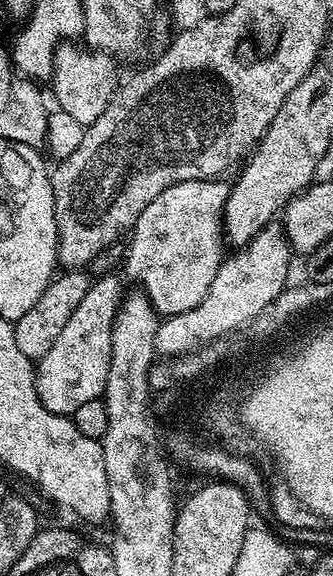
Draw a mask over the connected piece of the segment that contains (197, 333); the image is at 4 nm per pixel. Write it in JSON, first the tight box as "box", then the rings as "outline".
{"box":[155,225,293,359],"outline":[[[278,225],[266,226],[248,246],[236,249],[235,255],[224,257],[205,300],[189,312],[164,317],[157,328],[155,353],[168,359],[186,356],[200,349],[201,344],[223,337],[226,333],[254,323],[254,318],[278,296],[287,282],[293,251],[287,245],[287,236]]]}

